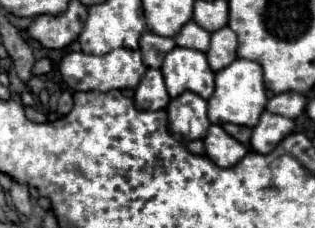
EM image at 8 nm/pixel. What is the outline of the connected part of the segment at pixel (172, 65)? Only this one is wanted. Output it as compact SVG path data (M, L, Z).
M174 47L160 69L172 99L182 91L194 91L196 95L202 95L202 99L210 99L214 93L214 71L210 71L202 51Z

